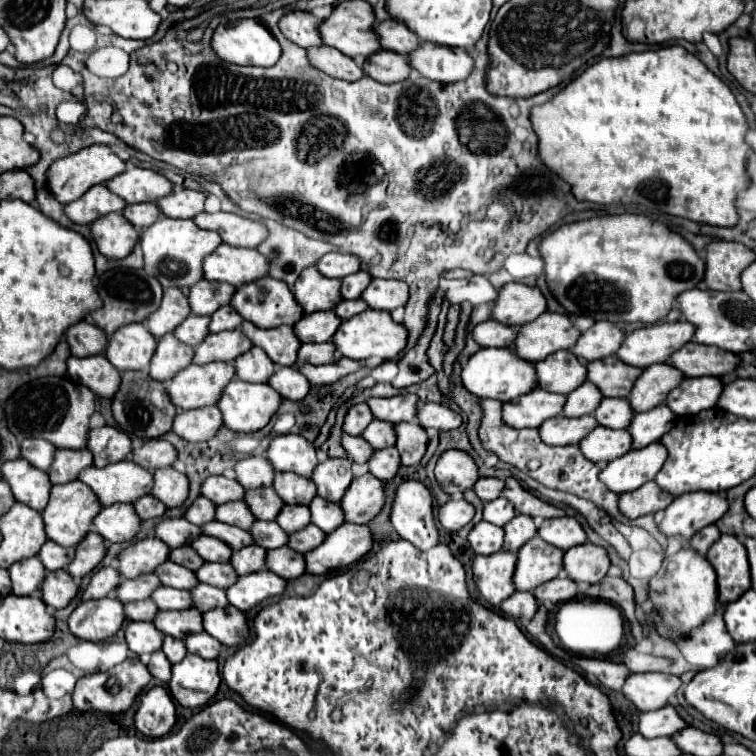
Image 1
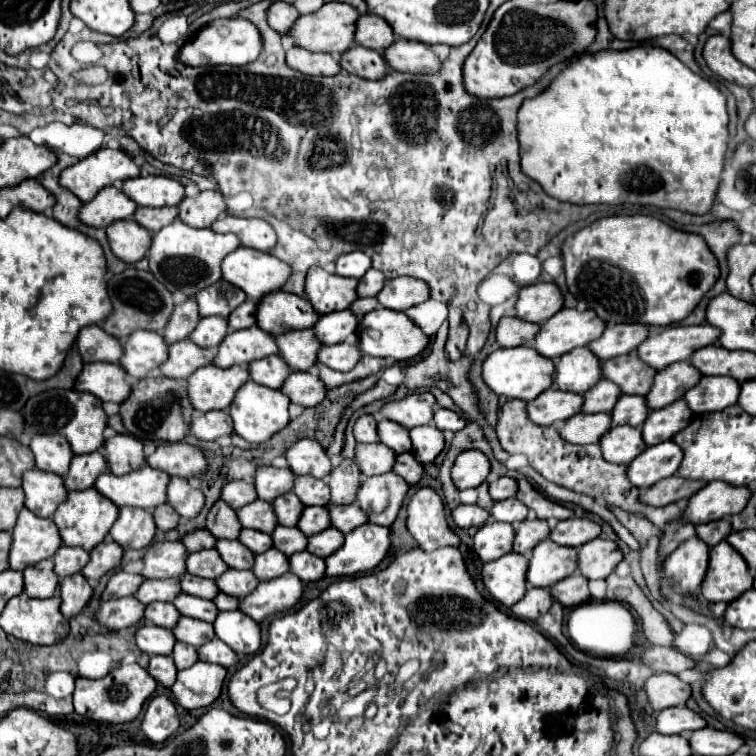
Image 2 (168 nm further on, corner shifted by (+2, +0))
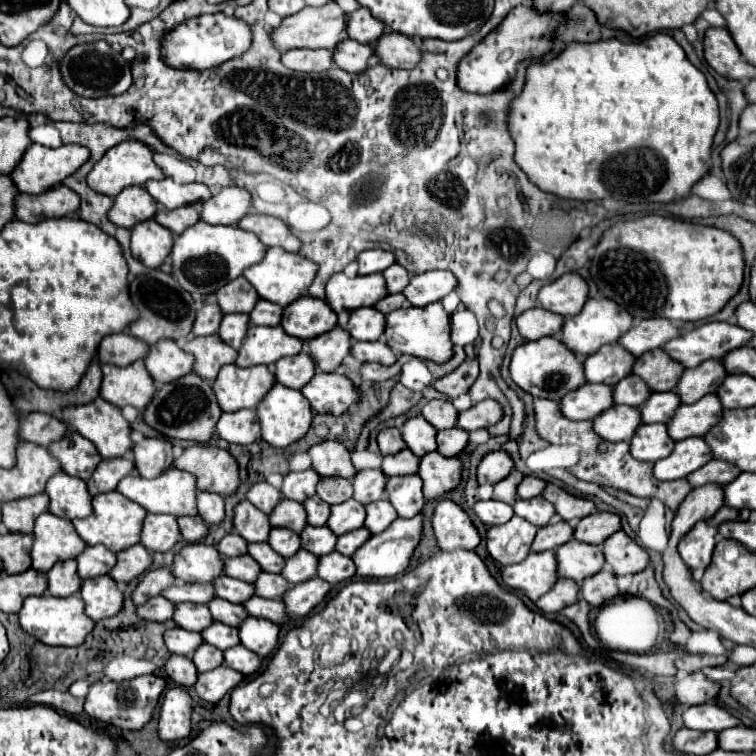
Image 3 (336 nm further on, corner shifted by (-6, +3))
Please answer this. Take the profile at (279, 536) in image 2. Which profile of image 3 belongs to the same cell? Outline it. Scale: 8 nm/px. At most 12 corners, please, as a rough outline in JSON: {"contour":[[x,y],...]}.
{"contour":[[306,526],[302,548],[324,556],[334,550],[336,534],[326,526]]}

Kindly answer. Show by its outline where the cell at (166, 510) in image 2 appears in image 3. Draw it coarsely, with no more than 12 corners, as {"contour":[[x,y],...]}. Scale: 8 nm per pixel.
{"contour":[[178,516],[186,542],[200,542],[208,526],[200,516]]}

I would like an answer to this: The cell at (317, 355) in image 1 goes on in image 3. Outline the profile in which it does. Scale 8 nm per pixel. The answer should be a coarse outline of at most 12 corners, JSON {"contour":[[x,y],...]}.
{"contour":[[354,342],[350,356],[360,362],[394,364],[384,342]]}

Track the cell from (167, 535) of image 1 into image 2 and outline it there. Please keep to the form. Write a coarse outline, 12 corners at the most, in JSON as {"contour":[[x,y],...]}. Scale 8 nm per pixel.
{"contour":[[206,529],[188,533],[182,543],[186,549],[214,549],[216,537]]}

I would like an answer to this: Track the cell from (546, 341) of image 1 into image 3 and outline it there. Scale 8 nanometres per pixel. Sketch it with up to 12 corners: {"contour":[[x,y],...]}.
{"contour":[[608,298],[564,318],[558,340],[582,360],[618,342],[632,316]]}

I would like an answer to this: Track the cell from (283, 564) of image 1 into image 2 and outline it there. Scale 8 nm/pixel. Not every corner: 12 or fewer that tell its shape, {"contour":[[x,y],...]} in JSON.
{"contour":[[308,551],[290,557],[290,571],[304,583],[324,577],[324,559]]}

